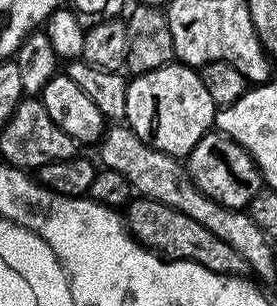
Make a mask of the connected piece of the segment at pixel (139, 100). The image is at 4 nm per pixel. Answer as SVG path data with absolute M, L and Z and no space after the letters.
M176 60L168 62L163 68L155 68L146 74L129 78L125 122L133 129L135 136L139 136L139 140L143 140L159 152L167 152L172 158L184 159L191 152L191 148L199 144L201 137L214 129L218 109L211 100L207 88L203 88L200 73L194 67L182 66Z

